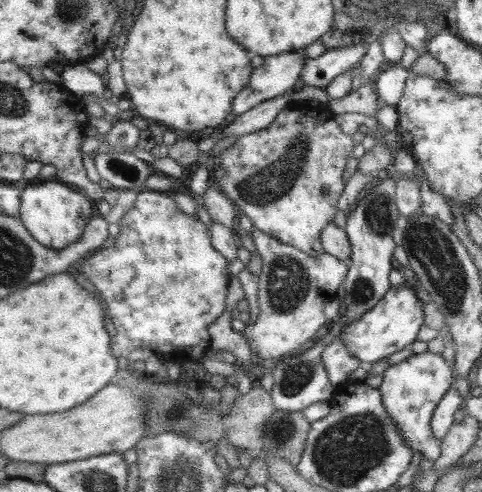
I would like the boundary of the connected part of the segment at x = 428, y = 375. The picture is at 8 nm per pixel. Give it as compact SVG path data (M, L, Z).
M430 351L414 353L403 362L390 366L383 373L384 381L378 389L385 412L396 424L402 441L409 450L423 460L434 462L441 454L441 440L432 433L431 421L440 400L455 386L455 371L442 355Z

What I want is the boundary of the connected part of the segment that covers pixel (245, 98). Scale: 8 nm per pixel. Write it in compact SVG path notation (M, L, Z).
M284 52L265 56L263 64L252 68L250 79L232 101L232 113L242 113L286 92L300 79L306 61L303 52Z

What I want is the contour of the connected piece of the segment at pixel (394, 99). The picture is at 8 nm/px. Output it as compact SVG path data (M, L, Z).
M398 64L384 66L375 77L375 92L383 105L395 107L402 98L409 71Z

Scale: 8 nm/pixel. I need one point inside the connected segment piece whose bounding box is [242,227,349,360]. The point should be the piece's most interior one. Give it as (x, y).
(293, 289)

